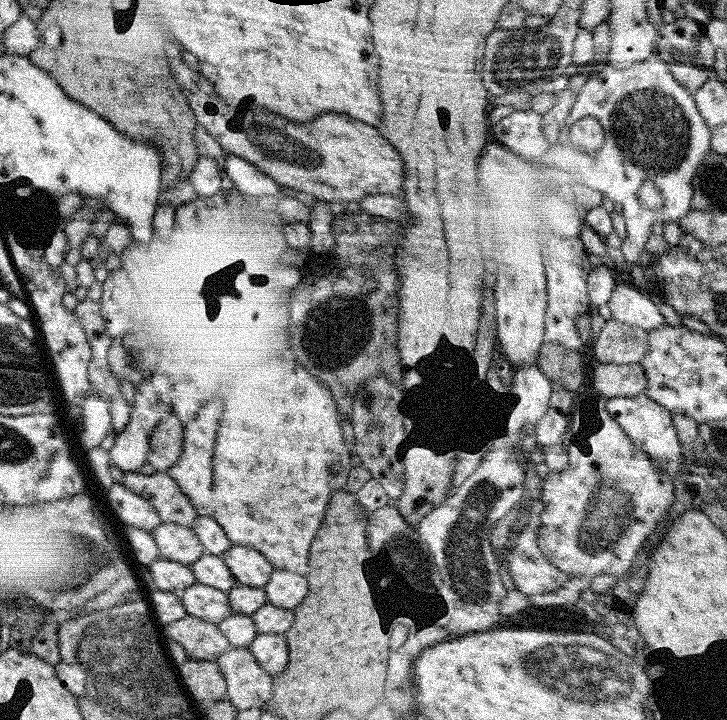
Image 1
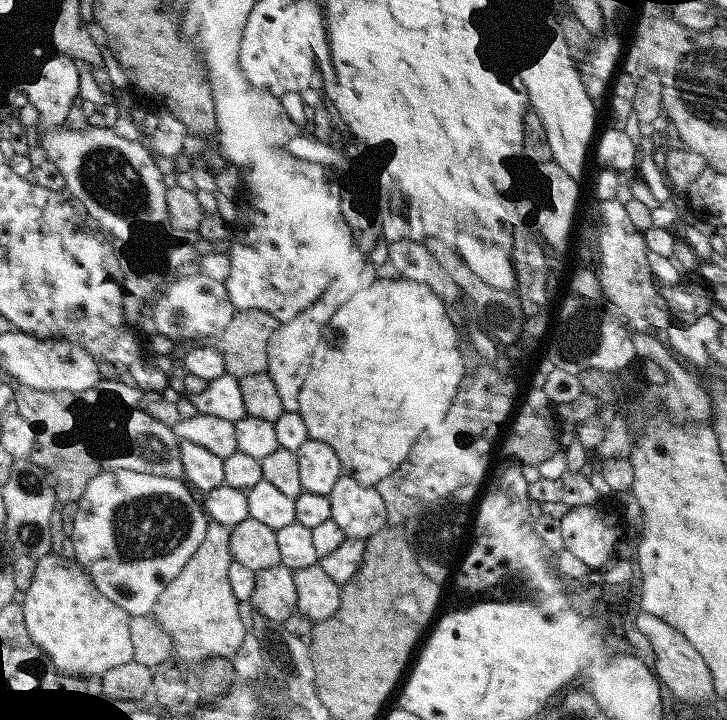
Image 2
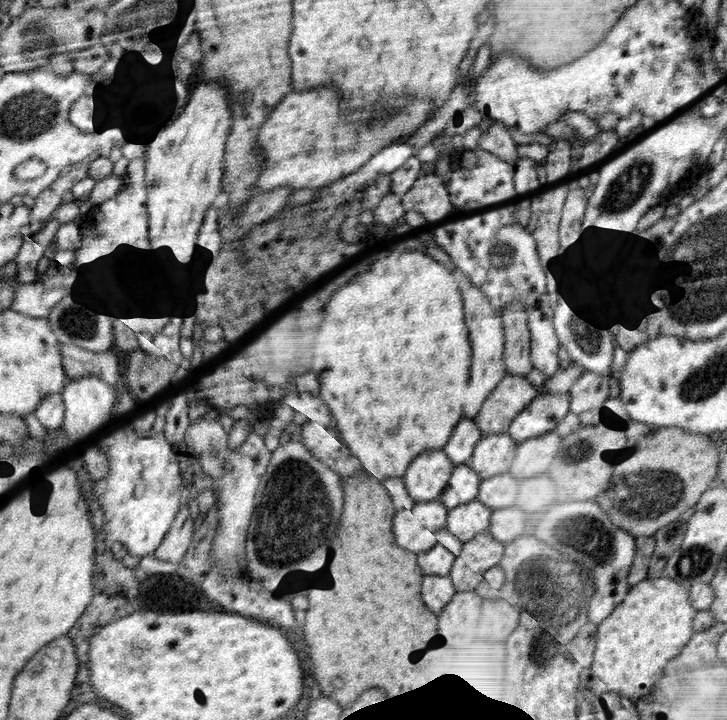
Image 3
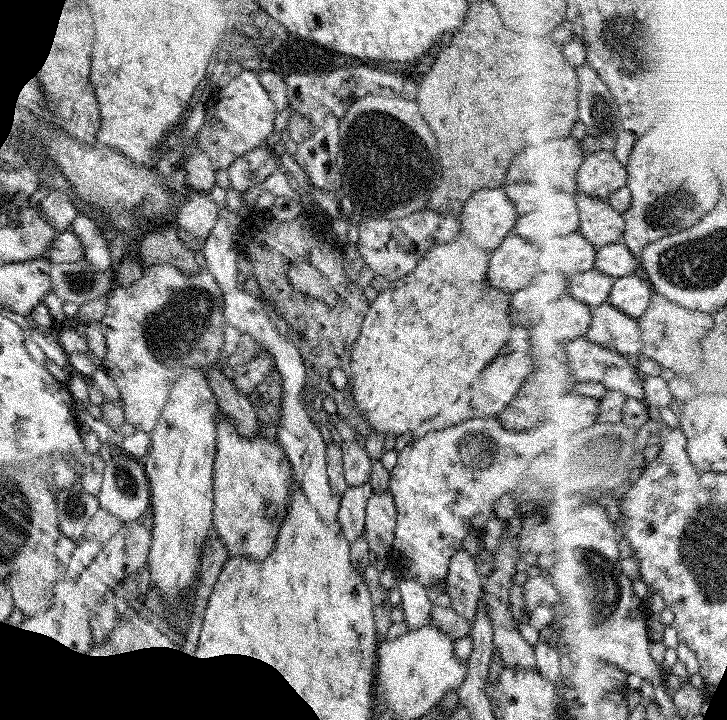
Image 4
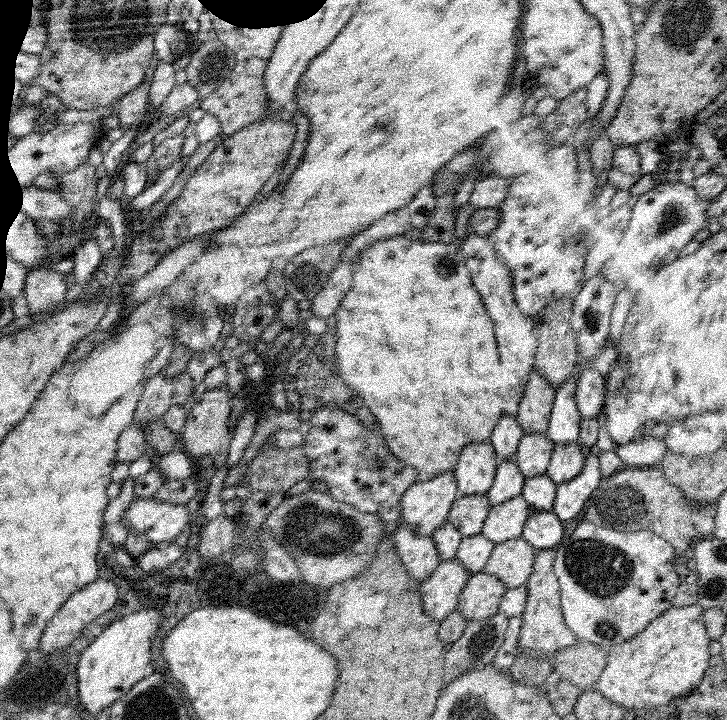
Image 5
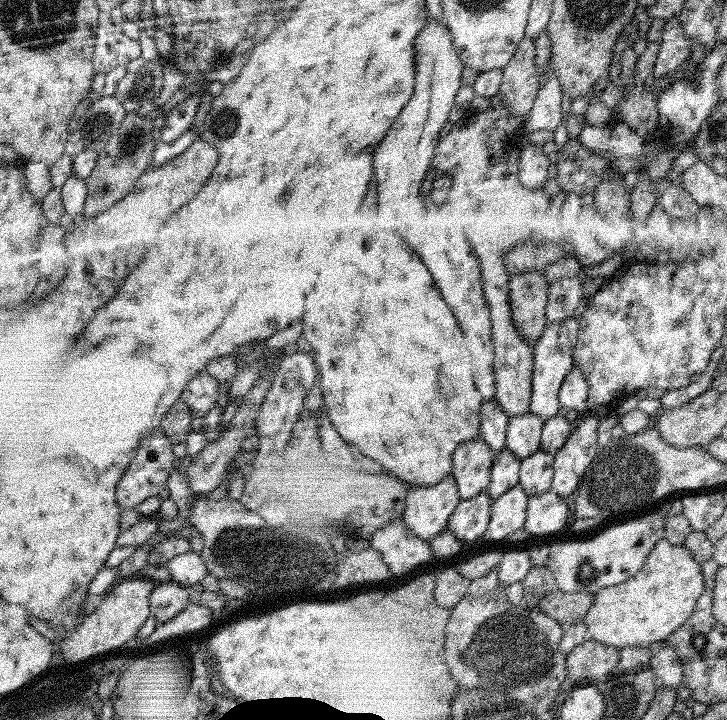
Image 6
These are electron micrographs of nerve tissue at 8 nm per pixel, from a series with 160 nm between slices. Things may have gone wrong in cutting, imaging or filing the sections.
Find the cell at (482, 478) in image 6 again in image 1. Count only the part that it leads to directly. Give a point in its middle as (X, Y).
(249, 572)

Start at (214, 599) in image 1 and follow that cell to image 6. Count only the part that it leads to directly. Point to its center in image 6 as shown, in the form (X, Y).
(509, 513)

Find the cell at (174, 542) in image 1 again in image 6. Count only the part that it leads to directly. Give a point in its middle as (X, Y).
(524, 434)

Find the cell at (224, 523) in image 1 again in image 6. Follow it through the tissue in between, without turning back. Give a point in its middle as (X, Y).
(390, 353)

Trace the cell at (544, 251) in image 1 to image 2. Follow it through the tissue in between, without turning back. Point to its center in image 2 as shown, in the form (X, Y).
(588, 332)

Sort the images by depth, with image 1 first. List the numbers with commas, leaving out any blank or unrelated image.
1, 3, 4, 2, 5, 6

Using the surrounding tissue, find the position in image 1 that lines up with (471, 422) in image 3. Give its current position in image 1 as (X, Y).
(208, 509)

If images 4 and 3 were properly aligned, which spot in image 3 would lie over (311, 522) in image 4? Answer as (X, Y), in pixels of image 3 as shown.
(350, 161)

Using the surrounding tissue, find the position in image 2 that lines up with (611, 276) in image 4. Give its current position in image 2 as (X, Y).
(223, 494)

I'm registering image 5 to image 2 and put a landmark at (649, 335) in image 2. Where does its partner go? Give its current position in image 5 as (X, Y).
(124, 297)

